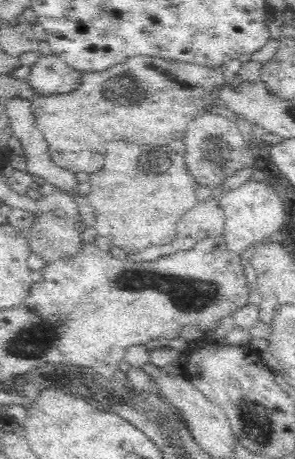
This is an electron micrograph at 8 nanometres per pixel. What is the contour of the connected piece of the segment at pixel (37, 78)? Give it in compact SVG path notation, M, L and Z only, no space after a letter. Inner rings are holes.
M39 53L25 79L36 96L47 96L75 90L81 73L71 68L58 54L44 56Z

